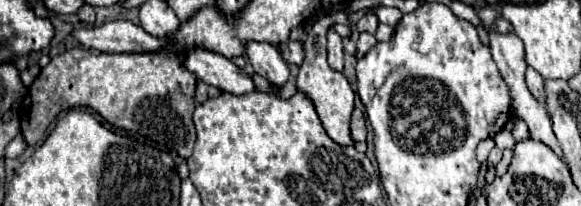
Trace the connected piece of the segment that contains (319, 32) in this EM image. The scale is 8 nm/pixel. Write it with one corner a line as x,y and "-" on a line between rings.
322,16
320,20
316,20
316,24
308,30
306,34
306,40
302,42
302,48
304,48
304,62
300,66
300,72
298,72
298,78
296,78
296,86
302,94
306,94
318,116
320,116
320,122
324,126
324,130
328,132
328,136
338,142
340,146
348,146
348,144
354,144
352,138
350,138
350,114
354,110
354,90
350,86
350,82
346,80
346,76
342,72
336,72
330,68
328,64
328,50
326,50
326,30
330,28
332,24
332,16

